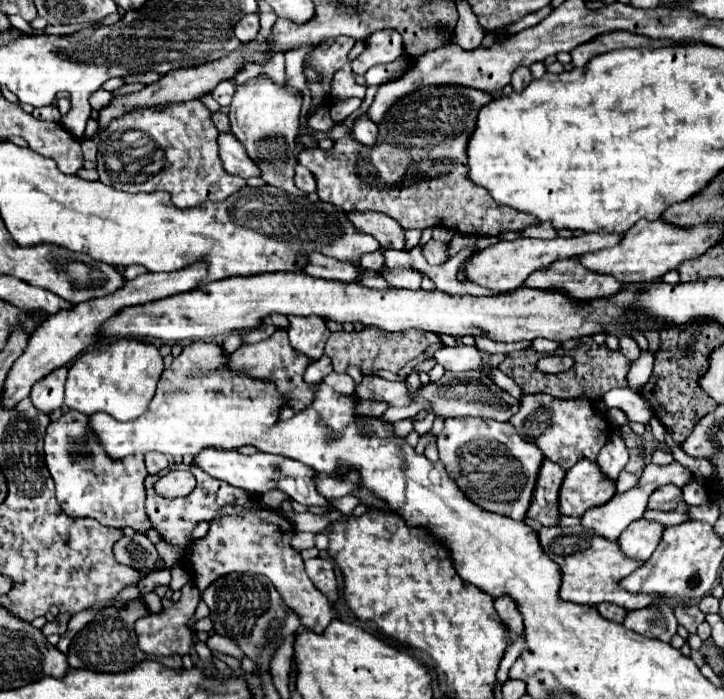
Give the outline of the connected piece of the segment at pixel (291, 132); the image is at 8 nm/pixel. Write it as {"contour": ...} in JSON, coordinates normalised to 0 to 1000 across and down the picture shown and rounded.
{"contour":[[[356,107],[343,113],[326,127],[326,136],[318,150],[318,176],[326,199],[334,202],[340,219],[362,242],[362,256],[370,265],[406,276],[406,199],[414,182],[414,153],[417,133],[398,122],[381,122],[370,107]]]}

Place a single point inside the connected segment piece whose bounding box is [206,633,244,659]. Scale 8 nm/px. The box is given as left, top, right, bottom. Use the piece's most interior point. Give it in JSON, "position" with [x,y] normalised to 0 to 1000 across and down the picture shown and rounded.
{"position":[298,918]}

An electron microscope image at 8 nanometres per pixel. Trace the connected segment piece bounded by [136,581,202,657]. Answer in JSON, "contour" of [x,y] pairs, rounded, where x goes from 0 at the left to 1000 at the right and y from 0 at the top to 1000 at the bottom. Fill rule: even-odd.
{"contour":[[[260,831],[254,837],[254,843],[250,843],[250,854],[246,863],[240,863],[238,857],[224,857],[224,863],[227,863],[227,874],[224,877],[207,877],[207,880],[202,880],[202,883],[188,888],[191,926],[199,934],[213,937],[213,940],[229,940],[229,937],[240,937],[240,934],[246,934],[246,937],[262,934],[268,911],[265,911],[265,897],[260,891],[262,891],[276,857],[279,857],[279,851],[273,848],[271,837],[265,831]]]}

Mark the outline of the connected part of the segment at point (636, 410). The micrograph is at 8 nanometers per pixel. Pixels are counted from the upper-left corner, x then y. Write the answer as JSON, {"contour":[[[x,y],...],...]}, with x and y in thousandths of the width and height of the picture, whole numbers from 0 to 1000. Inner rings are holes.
{"contour":[[[862,554],[862,557],[845,557],[843,562],[834,565],[834,574],[837,574],[840,582],[859,585],[870,602],[881,602],[881,605],[895,608],[898,599],[903,597],[895,574],[884,562],[876,562],[867,554]]]}

